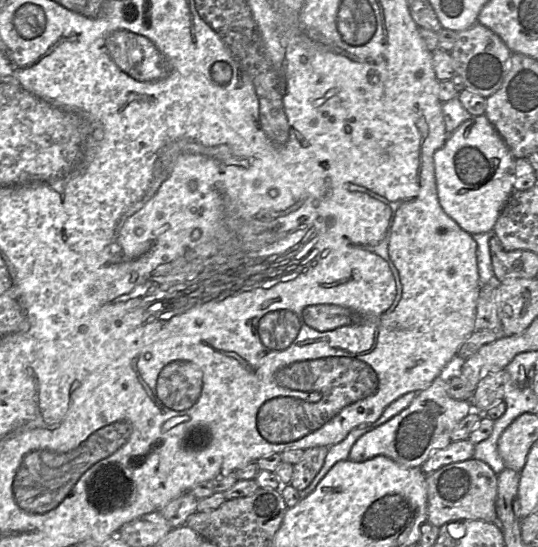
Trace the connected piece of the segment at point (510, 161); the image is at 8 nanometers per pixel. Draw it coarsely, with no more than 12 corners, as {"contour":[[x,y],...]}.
{"contour":[[485,114],[434,154],[439,203],[491,232],[516,158]]}

